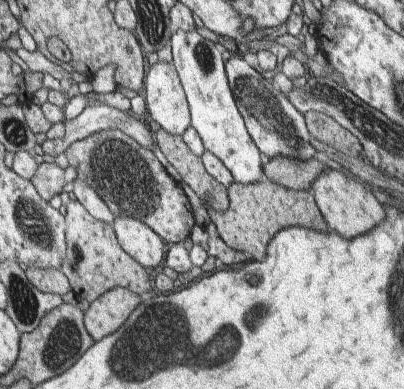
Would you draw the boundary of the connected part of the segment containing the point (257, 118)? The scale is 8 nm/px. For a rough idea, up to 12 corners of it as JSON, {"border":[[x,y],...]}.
{"border":[[242,51],[225,62],[232,96],[265,158],[310,145],[305,116]]}

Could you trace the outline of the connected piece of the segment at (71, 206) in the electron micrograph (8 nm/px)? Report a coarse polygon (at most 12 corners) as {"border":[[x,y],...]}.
{"border":[[66,204],[61,271],[77,300],[151,291],[112,225]]}

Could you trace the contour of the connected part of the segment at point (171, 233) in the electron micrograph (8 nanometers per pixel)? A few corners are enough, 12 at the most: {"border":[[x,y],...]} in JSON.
{"border":[[126,133],[65,150],[115,217],[168,244],[195,224],[180,184]]}

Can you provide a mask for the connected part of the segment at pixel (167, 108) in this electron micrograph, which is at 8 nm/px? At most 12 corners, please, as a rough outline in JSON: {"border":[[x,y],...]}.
{"border":[[172,62],[147,65],[141,92],[154,122],[173,135],[191,125]]}

